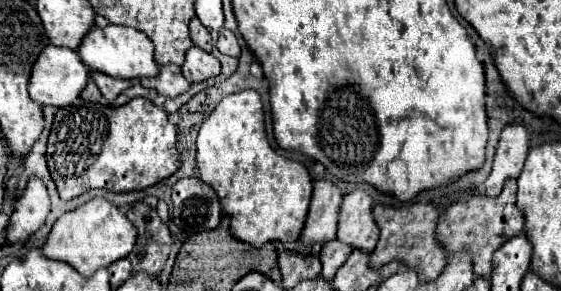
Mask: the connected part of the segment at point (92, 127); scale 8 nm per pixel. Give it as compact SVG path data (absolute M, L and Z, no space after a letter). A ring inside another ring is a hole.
M131 99L121 107L77 101L55 115L47 145L47 165L63 201L89 189L141 191L171 177L181 167L175 143L175 125L169 123L165 109L159 109L149 99Z

